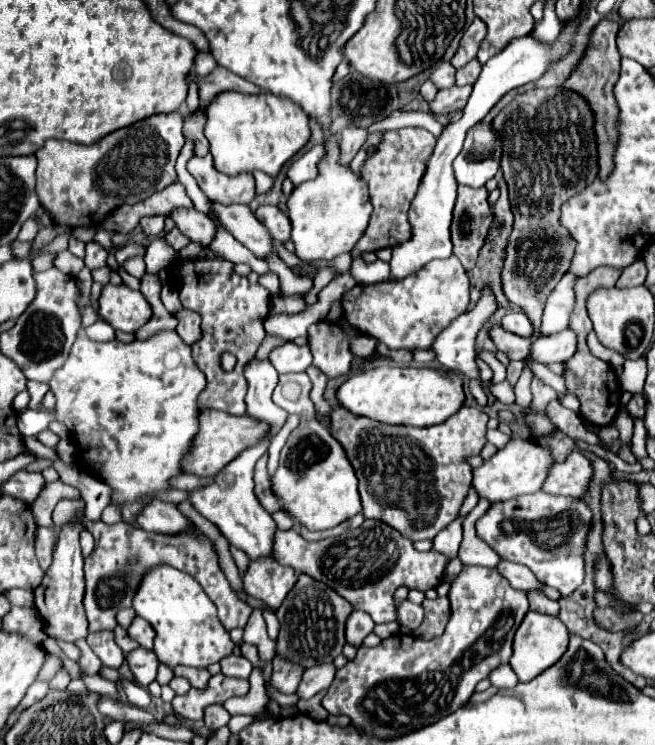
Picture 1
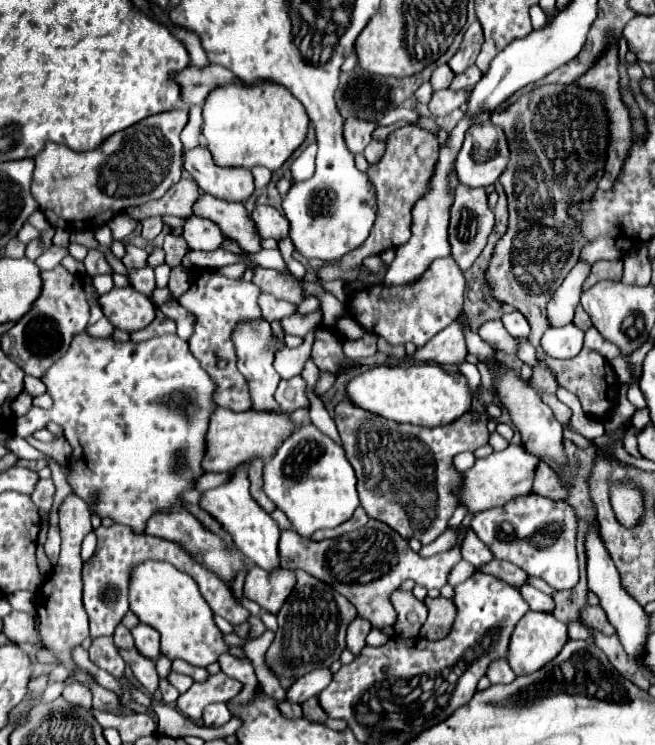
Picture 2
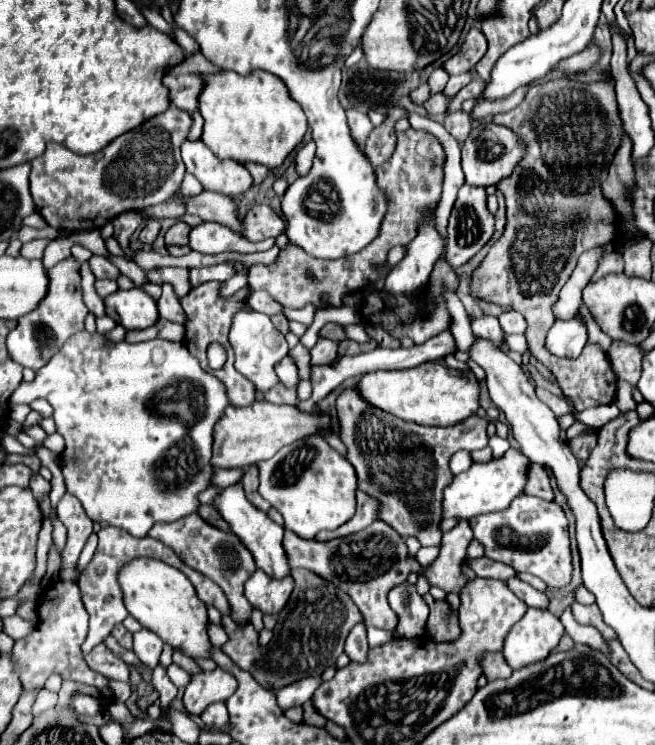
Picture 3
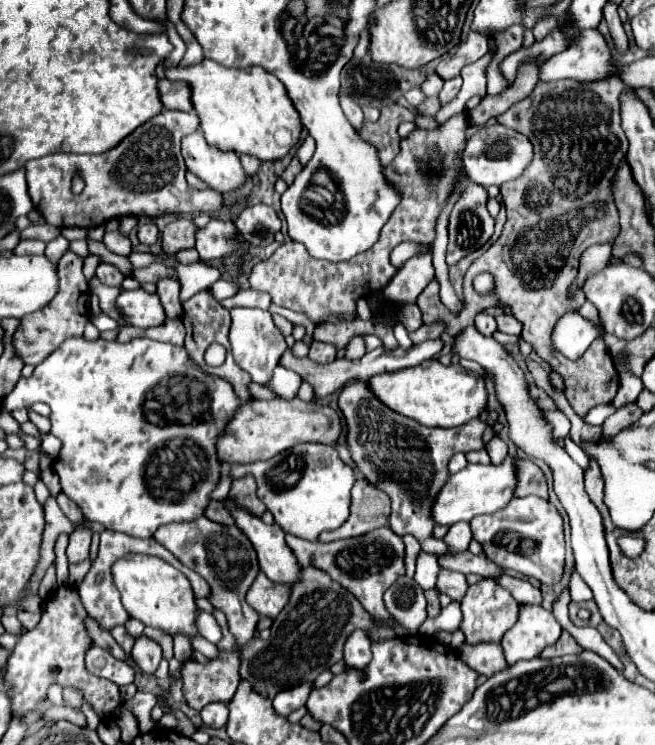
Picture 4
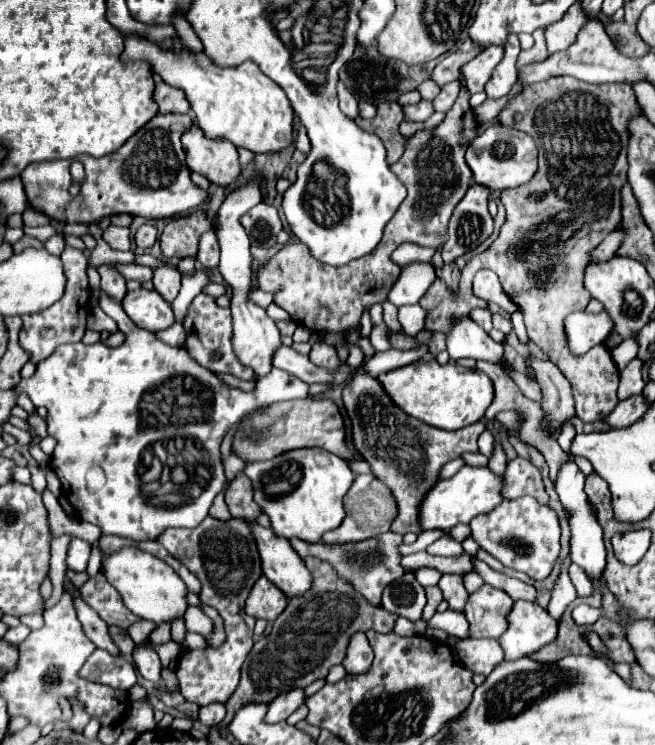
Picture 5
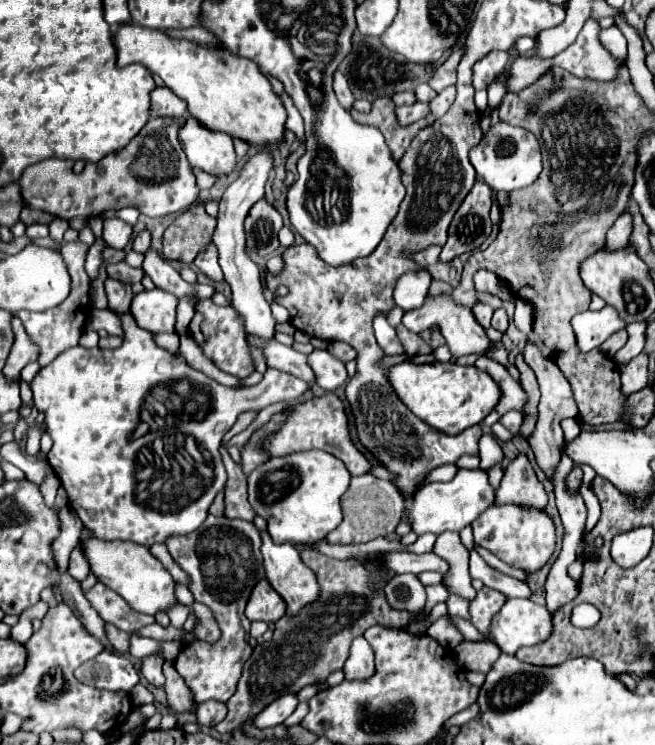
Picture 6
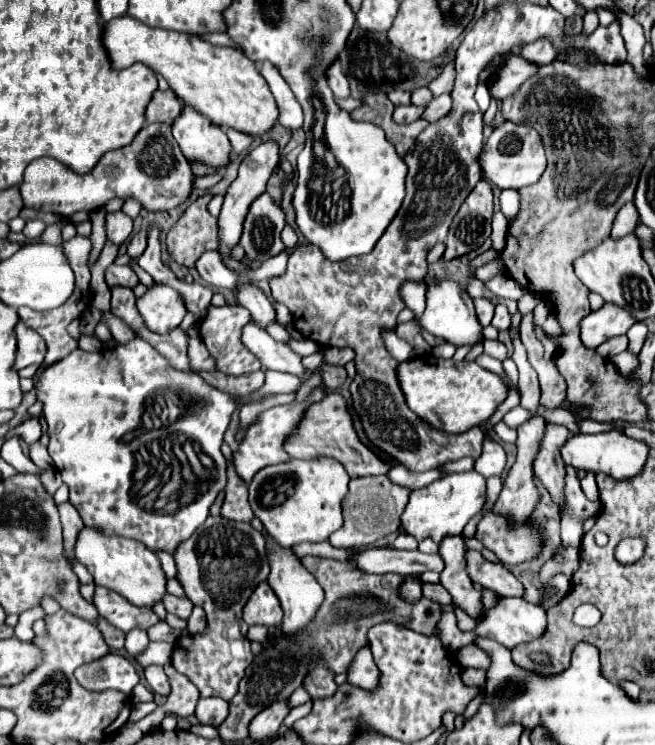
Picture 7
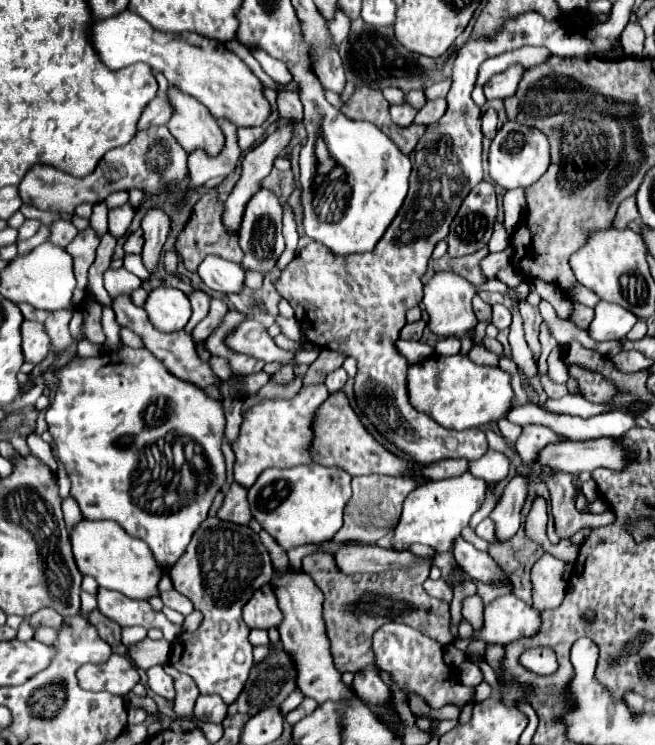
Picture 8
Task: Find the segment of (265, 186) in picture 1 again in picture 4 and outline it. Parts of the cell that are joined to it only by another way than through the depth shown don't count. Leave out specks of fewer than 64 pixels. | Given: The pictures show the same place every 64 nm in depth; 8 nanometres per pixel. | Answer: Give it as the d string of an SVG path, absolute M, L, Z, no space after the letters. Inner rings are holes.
M240 156L240 160L242 160L242 166L244 166L248 176L256 176L260 172L260 168L262 168L262 162L258 158L254 158L254 156Z

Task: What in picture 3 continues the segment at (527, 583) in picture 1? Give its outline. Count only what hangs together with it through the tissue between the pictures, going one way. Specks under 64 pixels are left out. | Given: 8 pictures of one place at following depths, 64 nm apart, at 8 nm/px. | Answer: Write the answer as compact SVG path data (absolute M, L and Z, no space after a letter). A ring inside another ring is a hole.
M486 556L478 558L478 560L468 560L466 558L466 562L476 572L476 576L482 576L482 578L496 578L496 580L504 580L506 582L508 578L516 576L516 570L512 566L496 562L496 560L488 560Z

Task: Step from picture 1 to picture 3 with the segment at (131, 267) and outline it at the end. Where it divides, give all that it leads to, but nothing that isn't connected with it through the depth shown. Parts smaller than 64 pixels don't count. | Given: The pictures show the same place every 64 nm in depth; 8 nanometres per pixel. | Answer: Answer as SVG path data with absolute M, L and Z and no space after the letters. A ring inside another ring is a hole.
M124 212L112 220L114 226L113 237L120 243L128 260L133 260L135 253L131 250L129 243L132 234L142 223L142 217L138 212Z

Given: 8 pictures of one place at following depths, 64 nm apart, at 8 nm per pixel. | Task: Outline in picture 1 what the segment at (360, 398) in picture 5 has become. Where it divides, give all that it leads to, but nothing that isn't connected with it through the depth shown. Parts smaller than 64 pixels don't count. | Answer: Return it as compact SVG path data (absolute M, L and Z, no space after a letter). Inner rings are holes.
M462 406L442 426L428 428L380 424L352 416L344 408L334 408L330 434L344 446L356 470L362 514L390 524L404 538L416 542L434 538L458 516L472 482L472 466L466 460L478 456L484 448L486 422L488 414L470 406Z

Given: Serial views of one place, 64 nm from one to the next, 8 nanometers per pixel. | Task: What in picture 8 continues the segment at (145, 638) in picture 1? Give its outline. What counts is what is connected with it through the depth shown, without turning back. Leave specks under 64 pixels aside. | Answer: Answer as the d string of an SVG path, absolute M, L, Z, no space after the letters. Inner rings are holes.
M152 666L146 670L148 674L148 686L152 692L164 696L166 700L174 698L174 686L172 686L172 678L164 672L162 666Z

